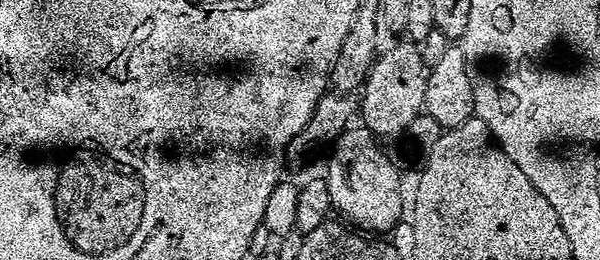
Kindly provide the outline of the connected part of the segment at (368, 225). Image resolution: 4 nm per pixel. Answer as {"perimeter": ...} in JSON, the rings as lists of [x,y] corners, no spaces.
{"perimeter":[[[365,127],[354,128],[347,128],[332,146],[334,158],[330,161],[330,170],[325,170],[324,173],[326,186],[332,195],[333,208],[337,212],[339,209],[351,226],[370,235],[386,235],[393,231],[404,217],[402,181],[398,178],[397,167],[390,162],[389,155],[378,146],[381,144],[374,134]]]}

